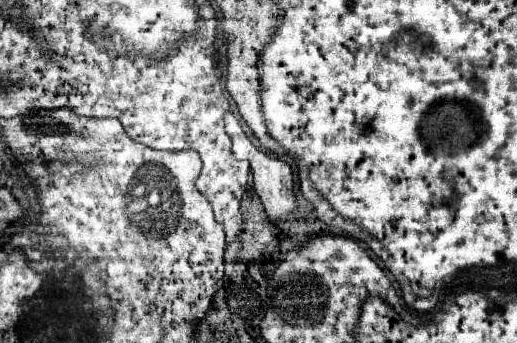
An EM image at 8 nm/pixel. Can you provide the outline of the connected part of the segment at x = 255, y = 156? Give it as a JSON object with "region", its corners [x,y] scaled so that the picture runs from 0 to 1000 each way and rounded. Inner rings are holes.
{"region":[[[439,324],[435,329],[435,376],[439,388],[447,394],[451,405],[451,446],[458,464],[478,464],[485,475],[485,499],[489,499],[489,545],[493,545],[493,563],[501,569],[516,627],[528,638],[528,650],[544,650],[551,633],[559,633],[559,621],[571,615],[571,569],[567,569],[567,510],[563,510],[563,487],[559,475],[544,469],[544,464],[532,464],[532,458],[520,458],[516,446],[501,440],[485,411],[482,399],[474,394],[462,347]]]}

